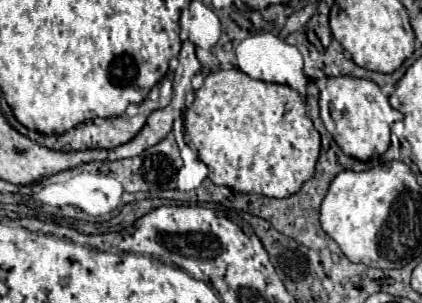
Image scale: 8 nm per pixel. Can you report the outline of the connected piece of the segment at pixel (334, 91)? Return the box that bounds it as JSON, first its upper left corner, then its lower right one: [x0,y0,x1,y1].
[320,74,402,160]

